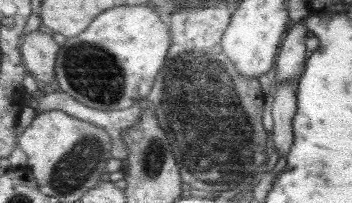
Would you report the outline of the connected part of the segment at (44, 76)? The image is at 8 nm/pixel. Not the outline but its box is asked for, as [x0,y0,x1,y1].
[22,28,60,87]

